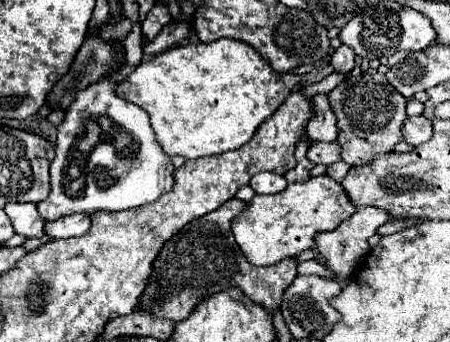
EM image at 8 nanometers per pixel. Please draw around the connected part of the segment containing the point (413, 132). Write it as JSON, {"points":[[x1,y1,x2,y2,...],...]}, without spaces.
{"points":[[412,116,402,124,404,142,410,146,420,146,422,142,432,138,432,122,424,116]]}

